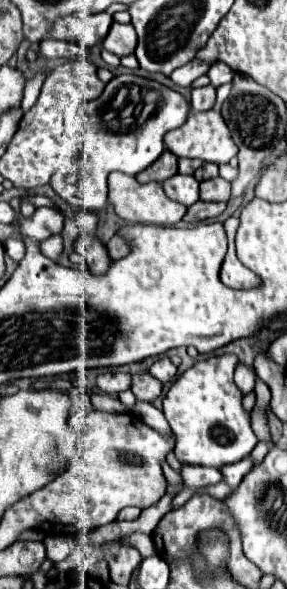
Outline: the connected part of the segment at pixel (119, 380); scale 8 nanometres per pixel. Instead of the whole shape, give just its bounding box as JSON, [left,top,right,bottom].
[96,373,130,395]

